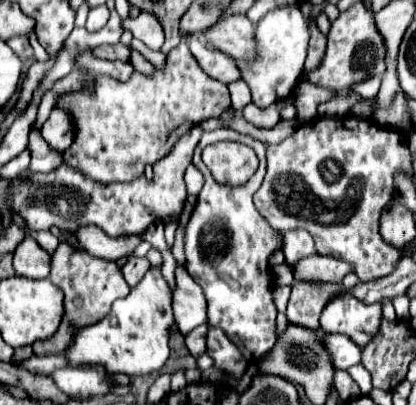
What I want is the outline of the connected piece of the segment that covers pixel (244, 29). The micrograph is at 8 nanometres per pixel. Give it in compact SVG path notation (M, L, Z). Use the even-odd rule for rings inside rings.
M227 16L203 32L205 42L231 60L253 58L253 24L247 16Z

